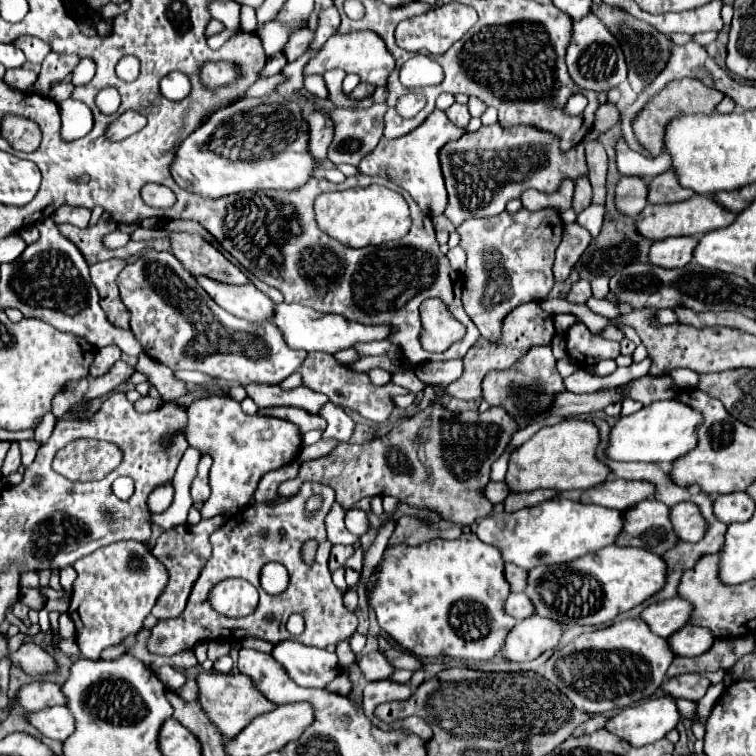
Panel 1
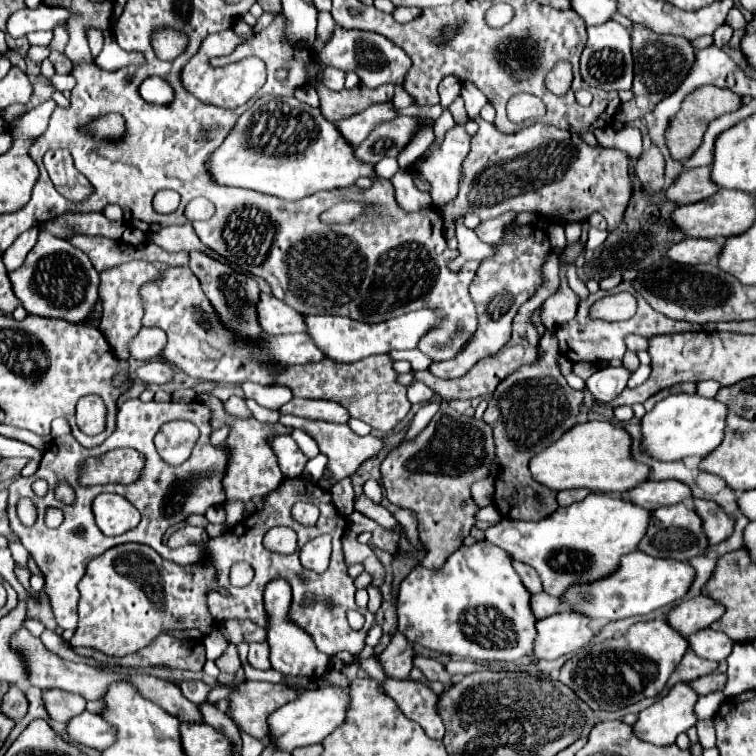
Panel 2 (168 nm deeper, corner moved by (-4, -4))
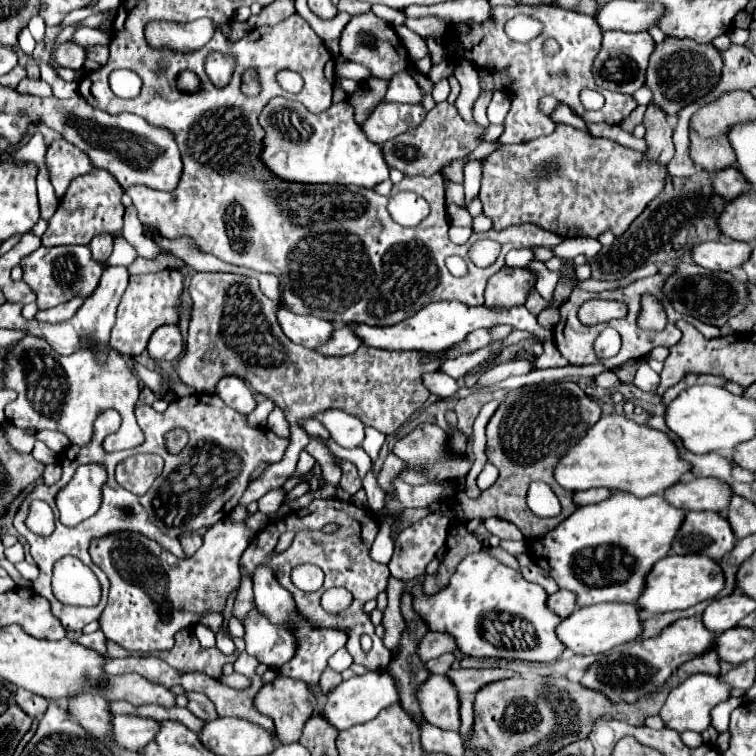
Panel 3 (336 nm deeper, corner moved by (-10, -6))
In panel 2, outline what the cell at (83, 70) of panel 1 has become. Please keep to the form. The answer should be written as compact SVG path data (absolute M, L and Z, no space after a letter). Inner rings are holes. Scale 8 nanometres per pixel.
M52 75L50 77L50 81L52 81L52 87L54 89L58 89L58 91L70 91L72 87L74 87L74 77L72 75Z

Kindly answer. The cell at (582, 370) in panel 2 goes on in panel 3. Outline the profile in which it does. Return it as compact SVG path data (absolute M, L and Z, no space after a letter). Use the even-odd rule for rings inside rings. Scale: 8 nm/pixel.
M604 371L604 373L596 375L596 377L594 377L594 383L596 383L598 387L604 387L604 389L612 389L612 387L618 387L618 385L620 385L618 377L614 375L614 371Z

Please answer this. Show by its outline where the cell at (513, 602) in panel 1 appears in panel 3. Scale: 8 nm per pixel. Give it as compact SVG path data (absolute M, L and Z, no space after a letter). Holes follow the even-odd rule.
M560 589L560 591L552 593L552 595L548 595L548 599L546 599L548 609L554 611L560 619L568 617L568 615L576 609L574 603L576 603L576 595L574 595L572 591L564 591L564 589Z

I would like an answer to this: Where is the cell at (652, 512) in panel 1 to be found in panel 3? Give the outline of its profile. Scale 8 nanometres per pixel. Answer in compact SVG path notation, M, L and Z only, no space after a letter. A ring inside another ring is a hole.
M688 511L670 553L702 553L710 559L720 559L732 551L734 543L736 537L722 513Z

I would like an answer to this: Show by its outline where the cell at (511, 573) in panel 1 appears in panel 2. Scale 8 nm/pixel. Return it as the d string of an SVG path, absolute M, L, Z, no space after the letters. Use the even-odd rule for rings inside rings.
M512 561L512 565L514 565L516 573L520 575L520 579L522 579L524 587L526 587L526 589L528 589L532 595L542 591L542 581L540 581L538 573L536 573L536 571L534 571L530 565L526 565L526 563L520 563L520 561Z

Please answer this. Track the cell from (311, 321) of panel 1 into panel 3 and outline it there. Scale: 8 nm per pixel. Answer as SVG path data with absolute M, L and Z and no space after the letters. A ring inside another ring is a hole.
M438 301L438 303L430 303L428 307L420 309L416 315L412 315L412 319L400 321L390 327L370 327L364 323L348 323L348 327L354 331L354 335L358 339L362 339L362 345L366 345L366 347L376 347L376 349L384 349L384 351L438 353L438 351L444 351L444 349L452 347L454 343L462 341L468 333L482 329L482 327L492 327L496 323L506 323L512 329L530 331L532 335L540 337L542 341L552 341L552 333L544 333L542 325L536 321L536 317L532 317L532 313L524 305L512 307L508 311L494 311L484 305L482 307L466 307L460 301Z

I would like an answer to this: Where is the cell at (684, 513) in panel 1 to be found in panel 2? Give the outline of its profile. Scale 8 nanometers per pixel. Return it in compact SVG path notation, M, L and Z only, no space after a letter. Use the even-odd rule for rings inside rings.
M694 499L694 509L704 521L706 535L710 537L710 545L726 541L734 531L734 517L730 517L716 501L710 499Z

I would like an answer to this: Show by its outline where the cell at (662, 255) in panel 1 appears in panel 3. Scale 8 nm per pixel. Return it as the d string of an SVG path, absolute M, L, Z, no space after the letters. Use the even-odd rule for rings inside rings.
M708 241L692 247L692 261L710 271L732 271L740 267L752 253L752 247L742 241Z

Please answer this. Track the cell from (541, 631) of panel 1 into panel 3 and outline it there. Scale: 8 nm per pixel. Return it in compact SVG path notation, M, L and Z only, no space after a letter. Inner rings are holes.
M600 603L592 607L582 607L582 609L576 609L570 617L562 619L562 623L556 627L558 639L564 643L566 649L574 651L576 655L604 653L612 647L618 647L622 643L636 639L640 631L642 631L640 611L634 603Z

